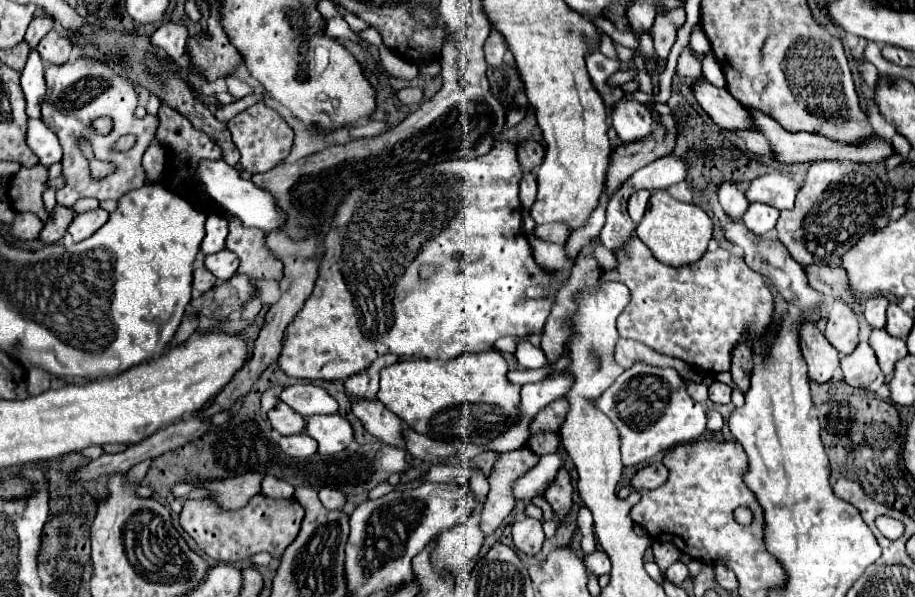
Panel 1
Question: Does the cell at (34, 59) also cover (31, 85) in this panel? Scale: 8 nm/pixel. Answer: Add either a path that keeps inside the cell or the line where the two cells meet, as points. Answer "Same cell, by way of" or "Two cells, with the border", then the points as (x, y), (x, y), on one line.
Same cell, by way of (34, 73)

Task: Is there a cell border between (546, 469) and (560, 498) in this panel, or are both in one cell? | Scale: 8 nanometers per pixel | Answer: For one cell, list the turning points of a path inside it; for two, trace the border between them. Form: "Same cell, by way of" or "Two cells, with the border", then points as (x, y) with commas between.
Two cells, with the border (544, 496), (546, 489), (548, 489), (548, 487), (552, 484), (552, 481), (554, 481), (554, 479), (556, 478), (557, 472), (565, 465)

